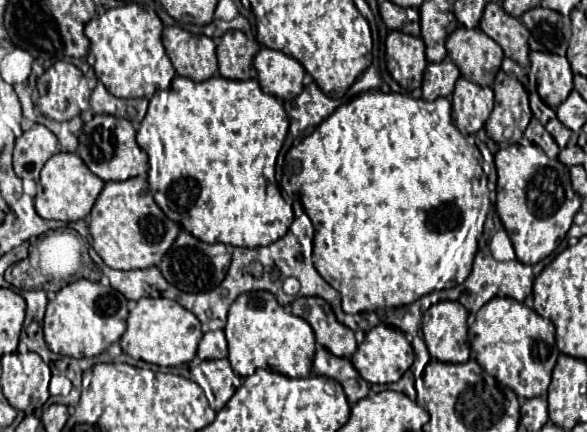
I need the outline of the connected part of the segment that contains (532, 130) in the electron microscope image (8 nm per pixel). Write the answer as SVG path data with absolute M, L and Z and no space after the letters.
M533 117L527 127L524 135L533 144L539 146L545 154L550 158L557 158L560 149L553 139L553 137L546 131L544 125L542 125L535 117Z

